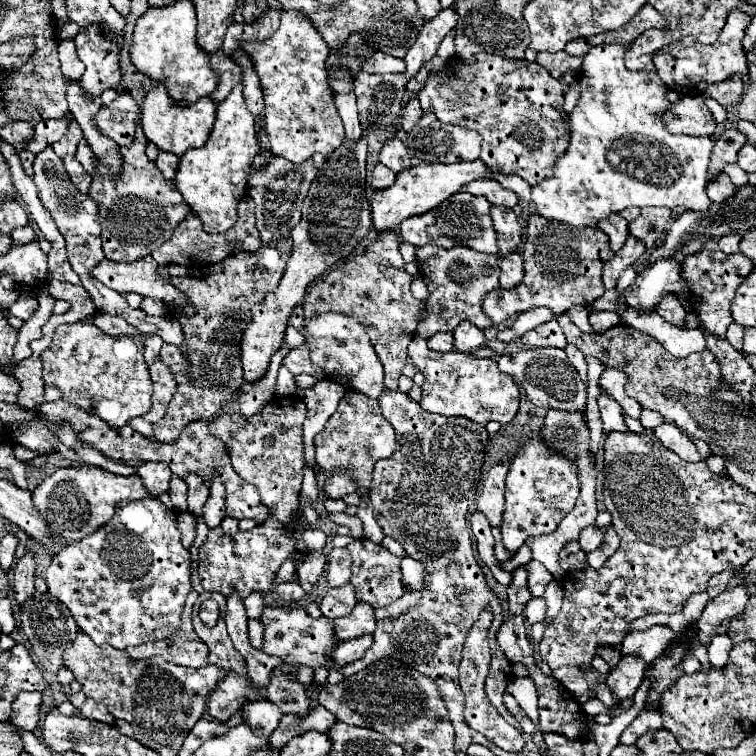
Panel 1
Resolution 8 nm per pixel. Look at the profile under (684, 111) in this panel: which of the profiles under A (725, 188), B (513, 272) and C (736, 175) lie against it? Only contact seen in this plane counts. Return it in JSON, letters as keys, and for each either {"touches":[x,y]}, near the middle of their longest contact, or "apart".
{"A":"apart","B":"apart","C":"apart"}

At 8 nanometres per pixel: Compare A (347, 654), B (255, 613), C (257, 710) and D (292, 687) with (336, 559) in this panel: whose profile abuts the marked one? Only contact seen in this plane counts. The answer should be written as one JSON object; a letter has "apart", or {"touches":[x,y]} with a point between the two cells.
{"A":"apart","B":"apart","C":"apart","D":"apart"}

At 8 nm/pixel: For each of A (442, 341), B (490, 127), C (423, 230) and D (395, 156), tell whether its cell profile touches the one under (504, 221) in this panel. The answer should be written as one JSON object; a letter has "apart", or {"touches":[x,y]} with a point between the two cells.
{"A":"apart","B":"apart","C":{"touches":[494,229]},"D":"apart"}

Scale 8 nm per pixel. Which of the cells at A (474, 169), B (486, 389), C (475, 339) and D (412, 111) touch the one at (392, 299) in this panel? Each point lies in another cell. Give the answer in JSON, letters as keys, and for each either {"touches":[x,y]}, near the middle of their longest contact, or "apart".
{"A":{"touches":[386,231]},"B":{"touches":[408,347]},"C":"apart","D":"apart"}

